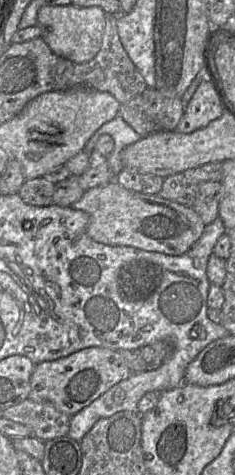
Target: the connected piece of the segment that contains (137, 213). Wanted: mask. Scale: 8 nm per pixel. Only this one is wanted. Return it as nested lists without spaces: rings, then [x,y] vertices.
[[[115,180],[93,187],[71,205],[89,214],[87,234],[96,242],[129,246],[171,256],[185,254],[201,237],[205,225],[192,207],[164,199],[158,194],[127,190]]]

